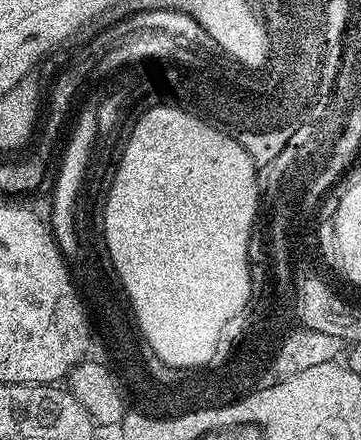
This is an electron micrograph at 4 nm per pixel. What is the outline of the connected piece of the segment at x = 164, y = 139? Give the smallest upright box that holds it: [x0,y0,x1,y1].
[104,106,260,365]

